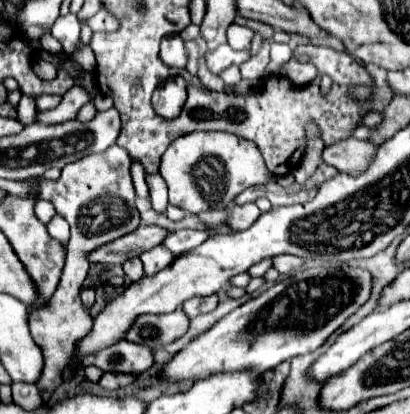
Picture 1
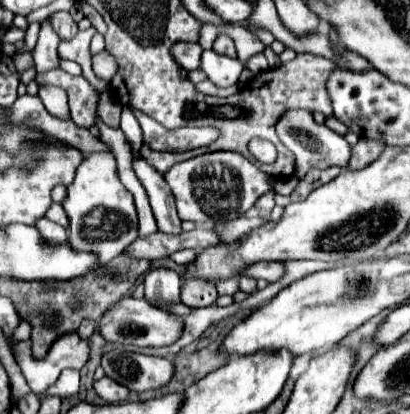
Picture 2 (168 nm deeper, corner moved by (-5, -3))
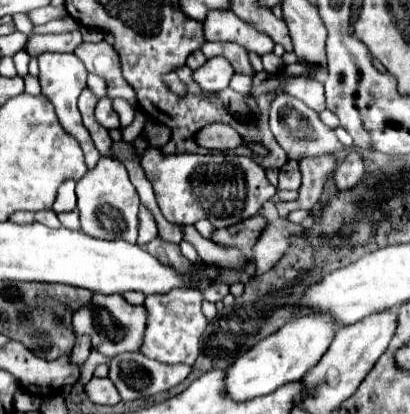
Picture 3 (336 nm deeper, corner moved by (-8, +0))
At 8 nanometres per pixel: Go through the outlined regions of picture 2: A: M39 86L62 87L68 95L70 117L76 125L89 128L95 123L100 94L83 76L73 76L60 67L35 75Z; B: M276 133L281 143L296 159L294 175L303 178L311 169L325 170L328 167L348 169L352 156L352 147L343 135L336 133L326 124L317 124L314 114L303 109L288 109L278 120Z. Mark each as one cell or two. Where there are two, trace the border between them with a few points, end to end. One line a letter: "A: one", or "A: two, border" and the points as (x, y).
A: one
B: one

